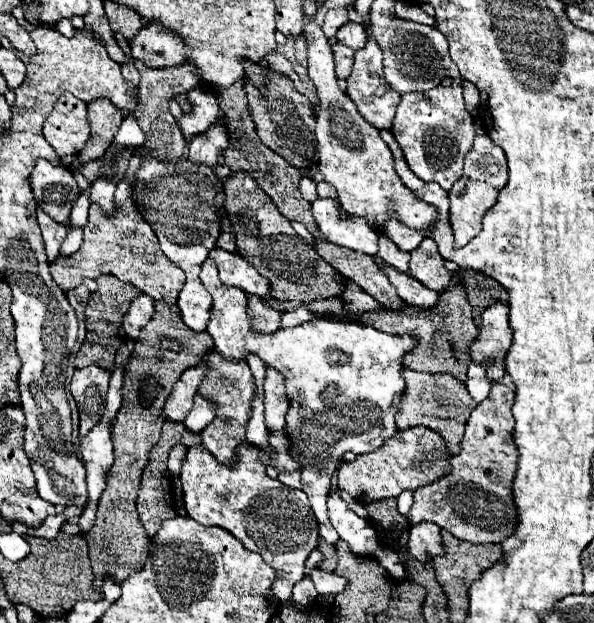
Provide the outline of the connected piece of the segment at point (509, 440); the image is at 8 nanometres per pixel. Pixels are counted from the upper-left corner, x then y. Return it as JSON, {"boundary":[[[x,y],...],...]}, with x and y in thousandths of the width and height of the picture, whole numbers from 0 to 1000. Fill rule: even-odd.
{"boundary":[[[827,616],[823,636],[793,661],[783,681],[773,729],[759,732],[759,758],[699,787],[699,806],[685,831],[692,841],[722,835],[756,851],[766,864],[796,873],[840,873],[867,851],[867,812],[860,770],[870,754],[870,719],[864,713],[864,652],[867,632],[850,616]]]}

